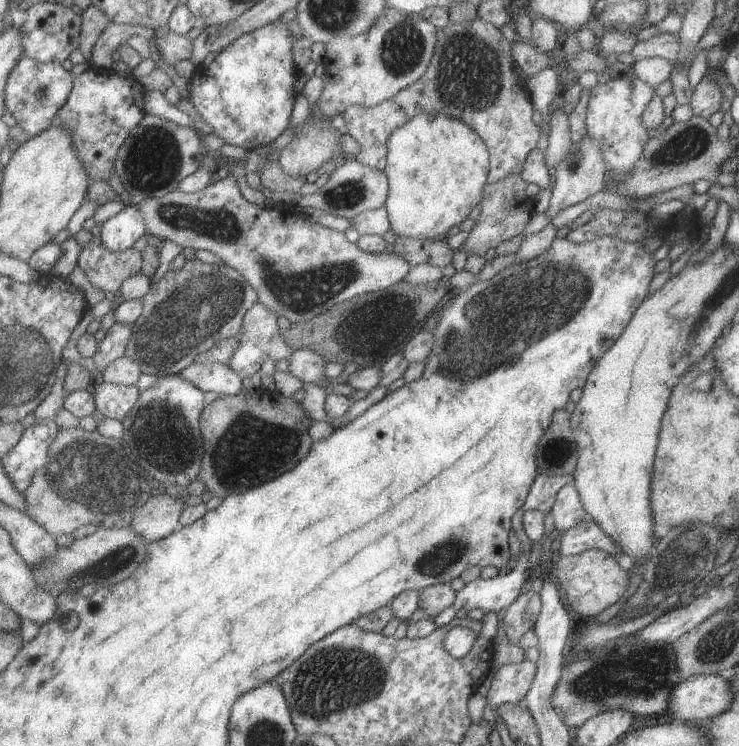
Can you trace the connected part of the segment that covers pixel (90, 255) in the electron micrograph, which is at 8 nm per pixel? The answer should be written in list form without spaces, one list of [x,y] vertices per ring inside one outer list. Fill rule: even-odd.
[[[89,242],[83,247],[78,265],[92,286],[115,293],[120,292],[123,282],[141,273],[143,254],[135,249],[112,252],[103,244]]]

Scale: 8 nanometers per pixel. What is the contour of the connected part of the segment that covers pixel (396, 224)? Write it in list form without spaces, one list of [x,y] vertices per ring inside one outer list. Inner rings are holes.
[[[420,113],[391,134],[388,148],[388,164],[385,172],[390,182],[390,198],[387,200],[386,208],[392,230],[397,236],[444,239],[471,216],[475,206],[482,204],[484,190],[489,183],[490,148],[465,122],[443,114],[437,116]]]

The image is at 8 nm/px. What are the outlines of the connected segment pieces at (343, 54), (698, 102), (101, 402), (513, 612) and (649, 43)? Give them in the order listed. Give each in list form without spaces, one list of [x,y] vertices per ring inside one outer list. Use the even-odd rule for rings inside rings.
[[[390,9],[377,18],[371,30],[357,36],[337,36],[335,40],[325,43],[326,73],[323,75],[325,88],[317,105],[318,114],[331,120],[339,114],[344,115],[352,105],[375,107],[391,98],[395,98],[401,90],[405,90],[425,76],[434,58],[437,48],[437,32],[439,28],[426,20],[419,13],[405,13]]]
[[[713,74],[703,76],[691,94],[690,108],[692,115],[707,120],[709,116],[719,111],[721,98],[720,89]]]
[[[101,382],[94,390],[96,406],[104,417],[124,419],[134,411],[141,391],[134,385],[126,386],[118,383]]]
[[[528,591],[517,598],[502,613],[505,632],[514,646],[520,646],[523,636],[535,628],[542,612],[542,599],[539,593]]]
[[[657,34],[645,41],[635,42],[629,52],[634,62],[643,58],[663,58],[667,62],[675,62],[679,54],[679,34]]]

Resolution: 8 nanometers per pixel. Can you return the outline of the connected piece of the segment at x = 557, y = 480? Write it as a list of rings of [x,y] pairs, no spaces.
[[[540,473],[537,480],[531,486],[531,492],[522,506],[522,510],[526,513],[528,510],[541,510],[541,512],[551,512],[557,492],[568,482],[574,480],[573,474],[558,475],[551,477]]]

